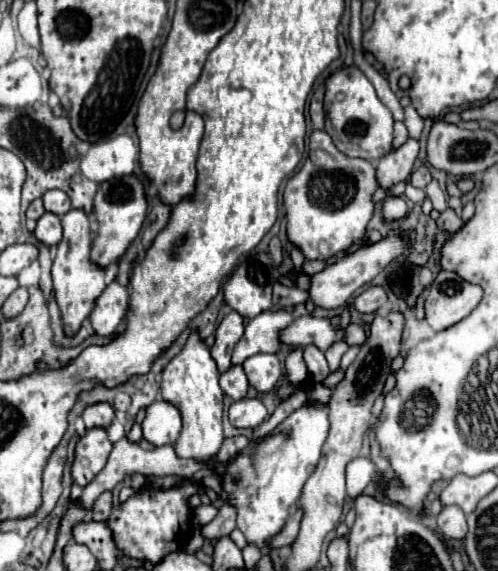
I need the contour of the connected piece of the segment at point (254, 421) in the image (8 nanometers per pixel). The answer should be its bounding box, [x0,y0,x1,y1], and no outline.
[230,398,268,428]

